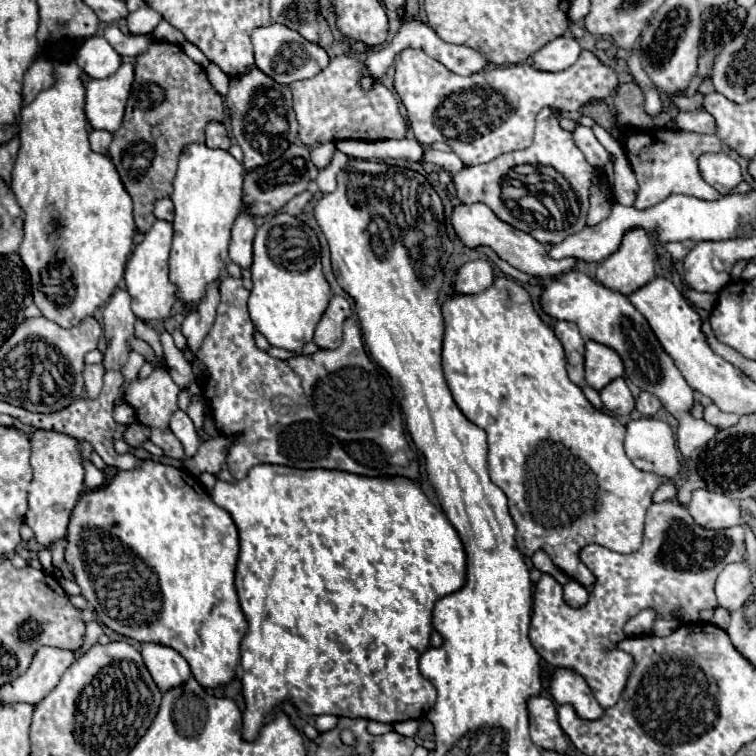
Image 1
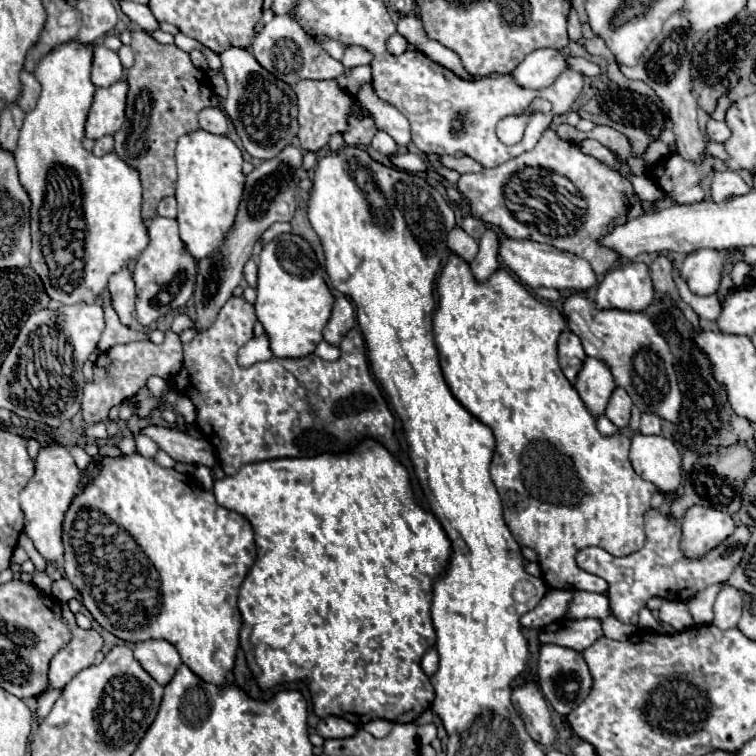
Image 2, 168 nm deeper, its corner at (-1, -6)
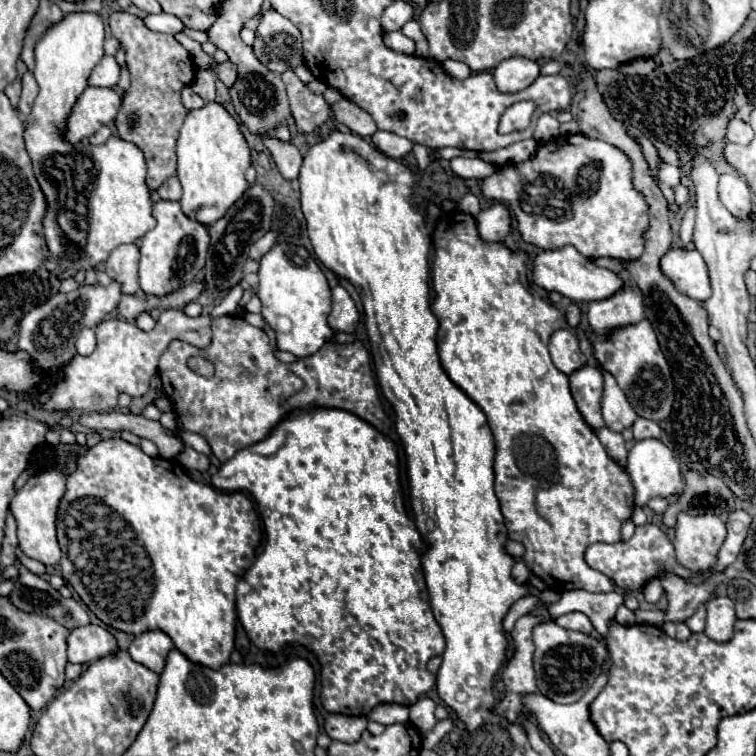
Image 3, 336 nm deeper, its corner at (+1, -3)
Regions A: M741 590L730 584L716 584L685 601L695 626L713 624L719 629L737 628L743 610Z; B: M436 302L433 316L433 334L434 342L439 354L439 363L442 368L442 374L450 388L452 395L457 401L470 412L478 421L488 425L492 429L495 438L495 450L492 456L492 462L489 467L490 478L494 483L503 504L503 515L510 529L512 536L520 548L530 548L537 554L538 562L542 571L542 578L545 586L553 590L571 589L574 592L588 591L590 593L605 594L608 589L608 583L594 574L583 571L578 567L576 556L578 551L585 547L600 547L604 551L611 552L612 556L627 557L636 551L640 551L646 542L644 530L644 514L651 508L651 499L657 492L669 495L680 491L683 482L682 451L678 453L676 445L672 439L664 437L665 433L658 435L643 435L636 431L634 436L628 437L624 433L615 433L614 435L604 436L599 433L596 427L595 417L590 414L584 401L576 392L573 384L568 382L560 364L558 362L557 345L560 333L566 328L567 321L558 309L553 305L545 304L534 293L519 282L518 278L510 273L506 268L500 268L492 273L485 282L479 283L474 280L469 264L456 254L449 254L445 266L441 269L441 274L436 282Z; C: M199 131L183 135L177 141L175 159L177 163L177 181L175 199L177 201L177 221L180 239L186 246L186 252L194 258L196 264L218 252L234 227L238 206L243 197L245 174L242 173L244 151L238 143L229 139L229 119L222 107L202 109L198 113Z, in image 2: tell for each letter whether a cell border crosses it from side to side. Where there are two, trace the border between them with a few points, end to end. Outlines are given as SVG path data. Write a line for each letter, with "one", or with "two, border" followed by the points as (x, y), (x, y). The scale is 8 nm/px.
A: two, border (723, 584), (712, 603), (712, 623)
B: two, border (631, 437), (627, 453), (630, 466), (644, 479), (652, 482), (659, 491)
C: two, border (200, 128), (214, 135), (228, 136)

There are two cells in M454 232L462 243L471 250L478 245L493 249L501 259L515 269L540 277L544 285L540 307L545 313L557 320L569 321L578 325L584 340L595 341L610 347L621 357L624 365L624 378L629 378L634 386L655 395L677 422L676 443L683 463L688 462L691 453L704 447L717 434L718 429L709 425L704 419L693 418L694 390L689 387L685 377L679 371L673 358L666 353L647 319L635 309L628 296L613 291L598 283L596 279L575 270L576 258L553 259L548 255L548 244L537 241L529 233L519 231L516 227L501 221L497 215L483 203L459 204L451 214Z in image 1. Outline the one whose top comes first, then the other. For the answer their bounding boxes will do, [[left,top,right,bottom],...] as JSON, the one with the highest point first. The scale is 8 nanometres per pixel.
[[450,203,578,282],[540,270,718,463]]

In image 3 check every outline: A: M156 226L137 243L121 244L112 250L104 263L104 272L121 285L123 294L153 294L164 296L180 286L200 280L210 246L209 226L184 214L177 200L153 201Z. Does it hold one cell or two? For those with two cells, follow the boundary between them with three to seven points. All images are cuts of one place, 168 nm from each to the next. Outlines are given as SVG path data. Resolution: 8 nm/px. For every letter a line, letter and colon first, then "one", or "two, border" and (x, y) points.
A: two, border (137, 243), (140, 254), (138, 260), (138, 284), (141, 291)

